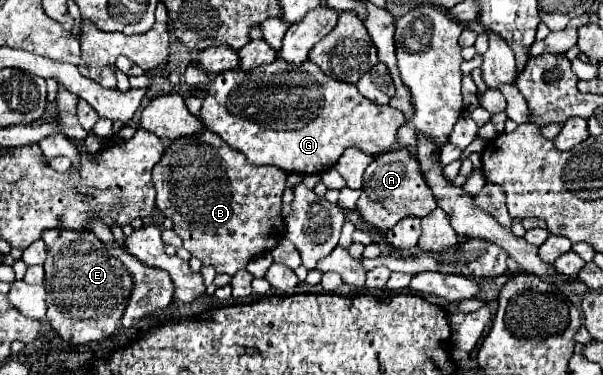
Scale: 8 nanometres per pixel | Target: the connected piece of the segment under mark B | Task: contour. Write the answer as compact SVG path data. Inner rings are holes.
M201 130L199 134L191 134L189 138L175 138L175 142L167 144L163 158L153 168L153 186L157 190L155 206L163 212L163 216L175 222L173 230L181 236L185 250L189 250L205 266L213 264L217 274L235 276L239 270L245 270L253 256L273 250L285 236L285 220L281 214L281 196L285 190L285 180L287 176L283 170L275 166L251 166L239 150L229 148L215 132ZM241 168L255 168L251 176L247 176L247 190L245 178L241 188Z

